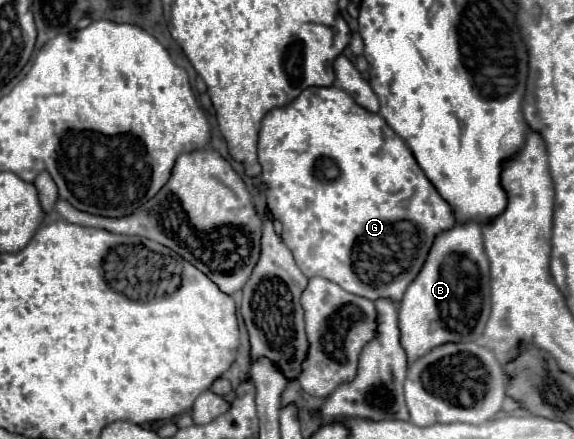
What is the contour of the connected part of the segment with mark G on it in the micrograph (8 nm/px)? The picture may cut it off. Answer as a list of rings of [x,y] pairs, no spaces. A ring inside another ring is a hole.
[[[336,85],[304,89],[296,97],[296,101],[290,101],[284,107],[268,111],[266,117],[262,119],[262,127],[260,127],[260,135],[258,135],[258,163],[262,167],[260,177],[262,177],[264,185],[266,185],[268,211],[270,211],[270,215],[274,219],[278,219],[282,223],[282,241],[292,251],[300,271],[306,277],[324,277],[328,281],[334,281],[336,285],[340,285],[348,293],[354,293],[354,295],[360,295],[360,297],[366,297],[366,299],[372,299],[372,301],[376,301],[380,297],[400,301],[406,287],[414,281],[414,277],[422,269],[422,265],[426,261],[426,255],[428,255],[428,251],[432,247],[434,237],[438,233],[442,233],[446,229],[452,229],[456,225],[452,207],[440,197],[436,187],[428,181],[428,177],[424,175],[424,171],[416,163],[416,159],[414,159],[410,147],[406,145],[406,141],[400,135],[396,135],[378,113],[366,111],[364,107],[360,107],[352,99],[350,93],[346,93],[344,89],[340,89]]]

